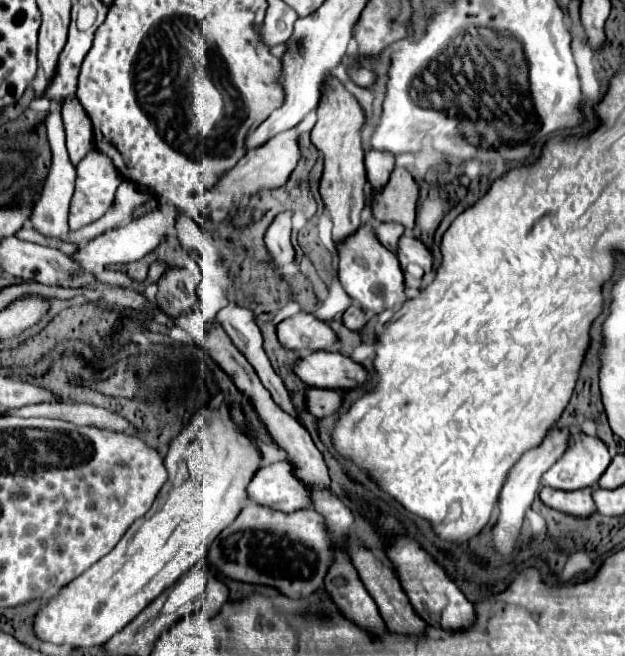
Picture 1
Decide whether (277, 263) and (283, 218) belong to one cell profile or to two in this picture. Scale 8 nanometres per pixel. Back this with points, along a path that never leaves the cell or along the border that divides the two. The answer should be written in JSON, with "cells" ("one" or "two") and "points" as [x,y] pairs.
{"cells":"one","points":[[274,245]]}

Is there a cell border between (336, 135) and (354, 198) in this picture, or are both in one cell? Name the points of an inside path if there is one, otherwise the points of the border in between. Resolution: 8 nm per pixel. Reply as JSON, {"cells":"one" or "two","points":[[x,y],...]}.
{"cells":"one","points":[[339,155],[357,189]]}

